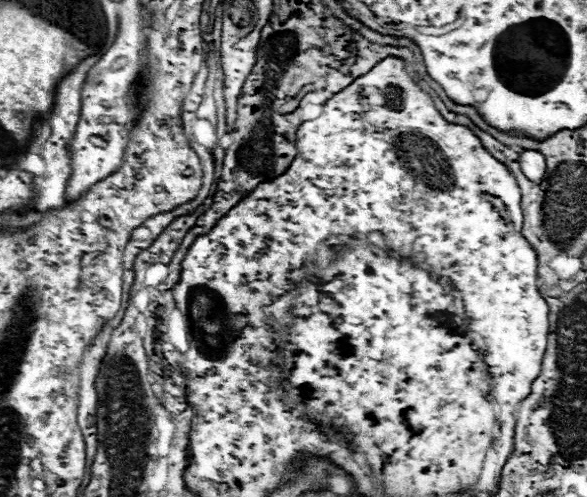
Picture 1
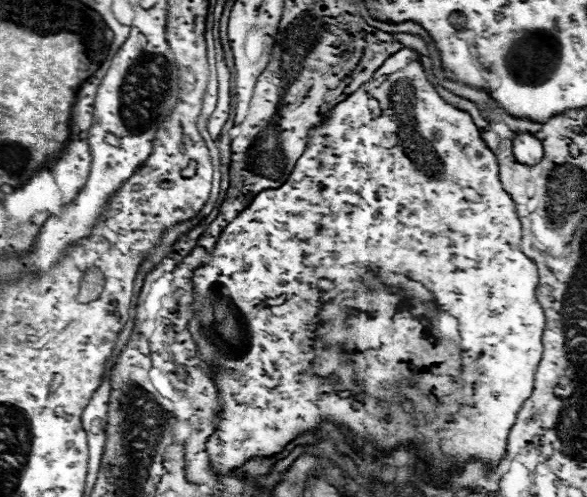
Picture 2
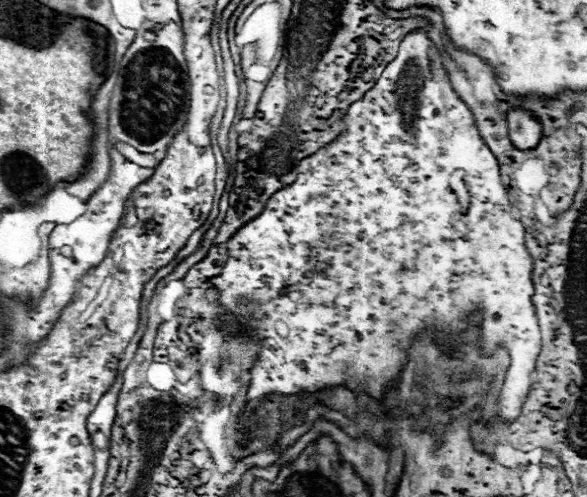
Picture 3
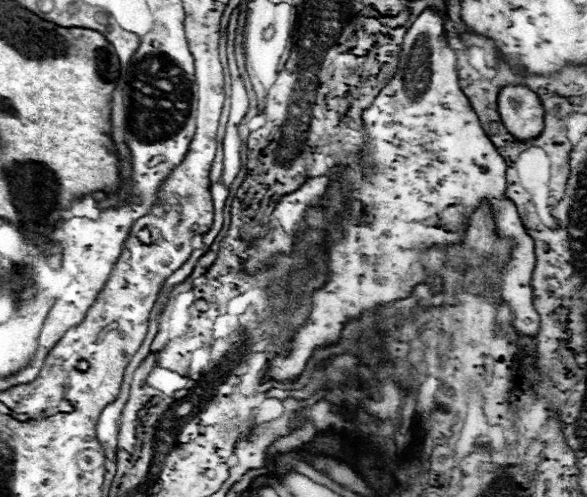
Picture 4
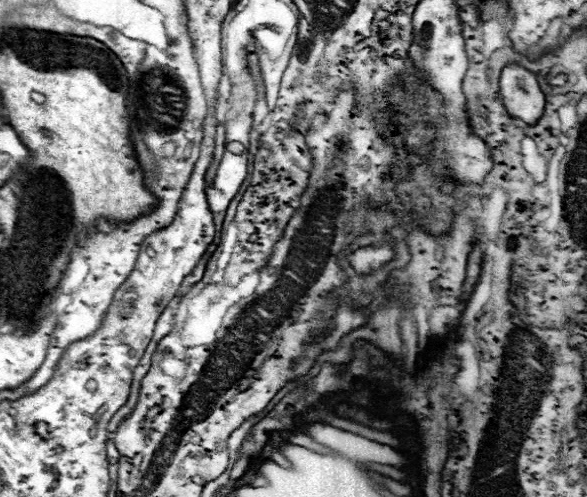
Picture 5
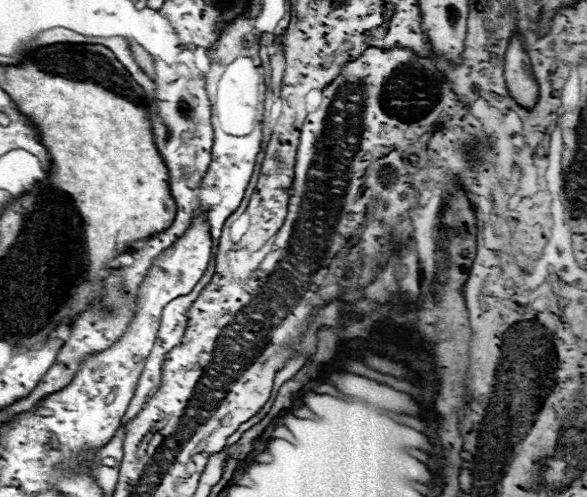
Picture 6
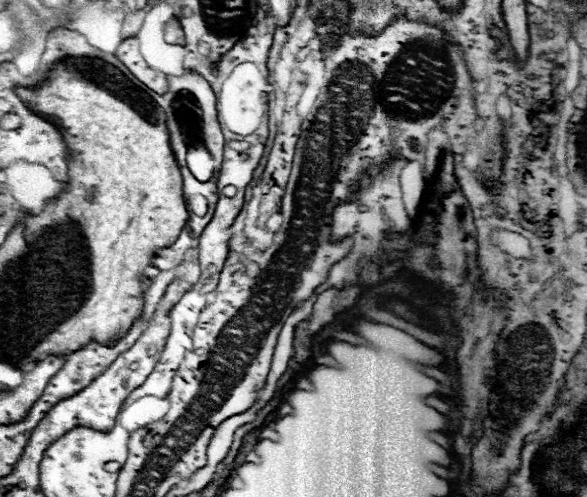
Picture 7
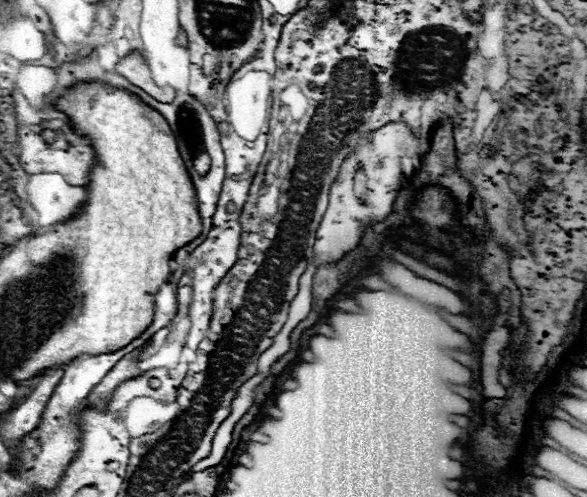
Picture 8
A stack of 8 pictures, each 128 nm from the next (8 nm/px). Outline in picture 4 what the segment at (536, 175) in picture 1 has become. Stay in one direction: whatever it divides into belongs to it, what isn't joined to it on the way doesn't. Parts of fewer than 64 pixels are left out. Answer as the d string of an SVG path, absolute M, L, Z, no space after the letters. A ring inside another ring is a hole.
M504 86L498 96L498 112L502 116L502 124L516 138L530 140L542 132L542 100L528 86Z

